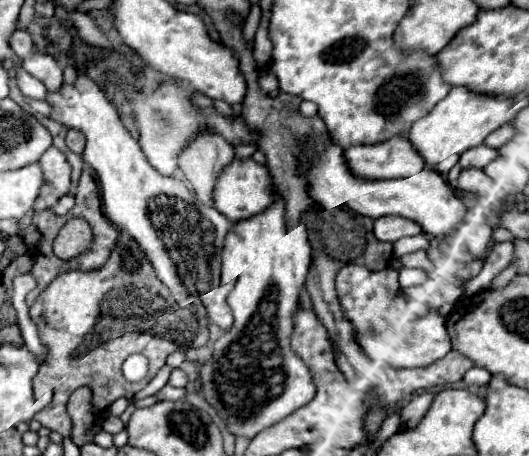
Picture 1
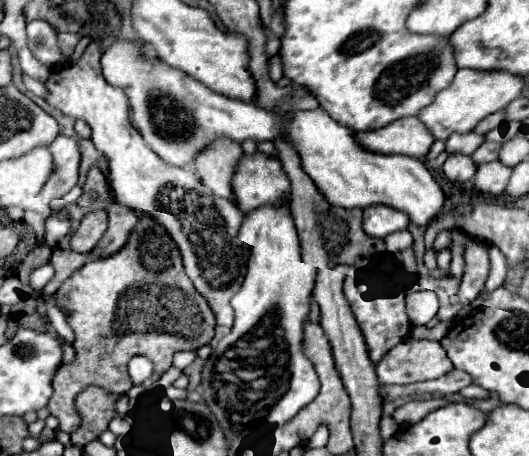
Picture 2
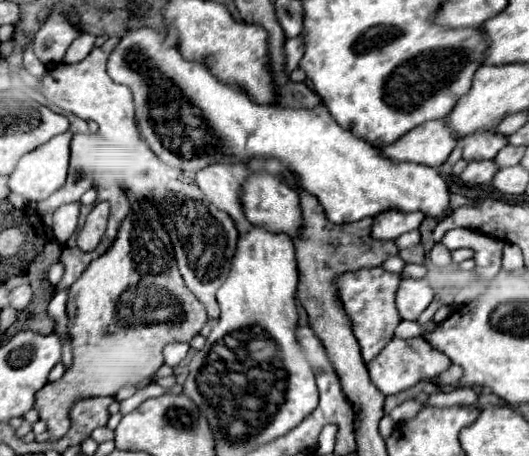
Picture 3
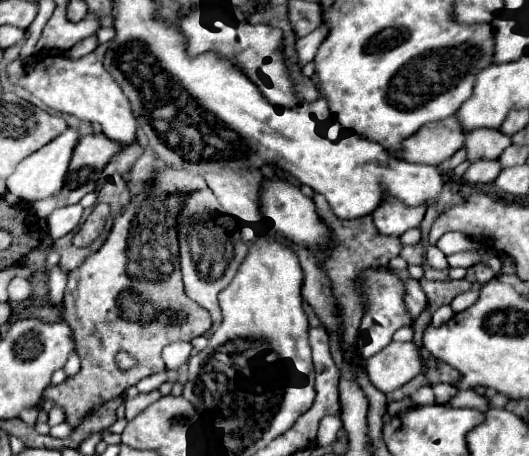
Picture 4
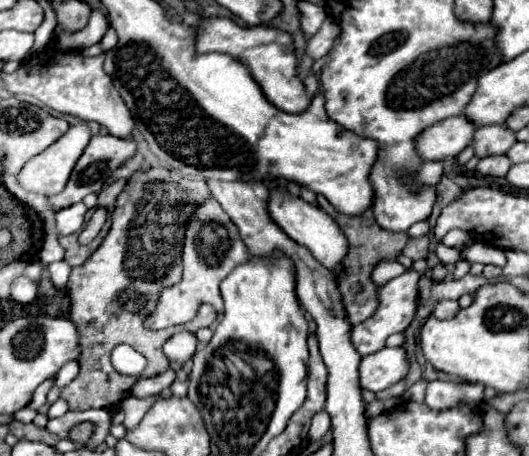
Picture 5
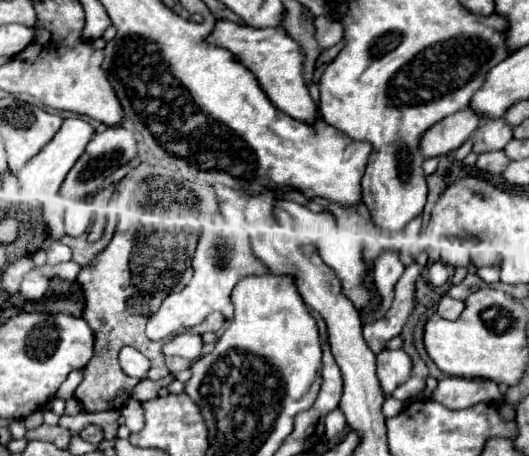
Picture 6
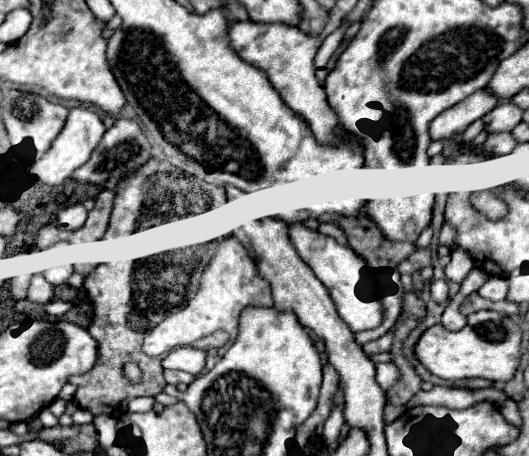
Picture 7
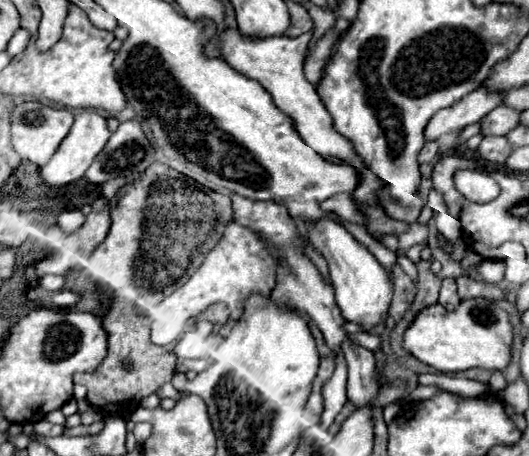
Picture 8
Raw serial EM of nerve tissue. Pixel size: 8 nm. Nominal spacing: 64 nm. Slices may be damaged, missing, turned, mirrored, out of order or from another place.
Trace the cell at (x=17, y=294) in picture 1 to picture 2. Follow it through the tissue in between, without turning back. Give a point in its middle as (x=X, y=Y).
(x=46, y=273)

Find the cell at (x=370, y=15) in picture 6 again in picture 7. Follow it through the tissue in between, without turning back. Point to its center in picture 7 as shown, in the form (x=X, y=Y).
(x=428, y=46)

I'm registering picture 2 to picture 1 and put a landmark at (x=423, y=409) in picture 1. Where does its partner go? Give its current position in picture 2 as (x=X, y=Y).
(x=416, y=420)

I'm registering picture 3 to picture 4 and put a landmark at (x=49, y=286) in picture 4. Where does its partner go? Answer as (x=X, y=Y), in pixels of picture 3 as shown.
(x=57, y=292)

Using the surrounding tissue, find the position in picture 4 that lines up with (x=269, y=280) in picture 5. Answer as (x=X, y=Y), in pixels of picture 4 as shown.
(x=271, y=283)

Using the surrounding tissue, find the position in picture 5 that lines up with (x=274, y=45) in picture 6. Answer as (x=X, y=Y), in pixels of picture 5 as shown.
(x=279, y=48)

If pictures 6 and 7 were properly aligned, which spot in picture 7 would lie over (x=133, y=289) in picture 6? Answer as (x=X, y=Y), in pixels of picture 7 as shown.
(x=133, y=308)

